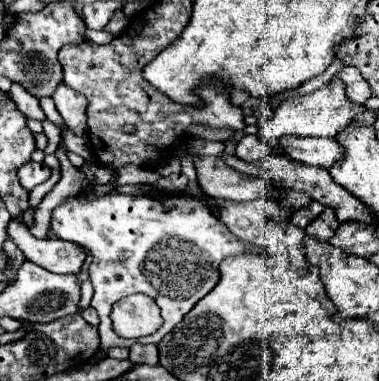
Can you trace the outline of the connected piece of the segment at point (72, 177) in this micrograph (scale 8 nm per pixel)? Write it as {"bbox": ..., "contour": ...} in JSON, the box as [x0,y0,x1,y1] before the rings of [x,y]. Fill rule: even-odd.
{"bbox":[28,138,88,238],"contour":[[[64,138],[56,150],[56,158],[60,162],[60,170],[62,170],[62,178],[60,182],[42,198],[40,202],[40,208],[36,210],[36,216],[34,216],[34,222],[38,224],[32,224],[28,230],[30,234],[36,238],[46,238],[46,232],[50,230],[50,214],[52,210],[68,196],[76,196],[76,194],[82,194],[88,186],[88,180],[84,182],[84,174],[80,170],[76,170],[70,160],[68,160],[68,148],[64,144]]]}

